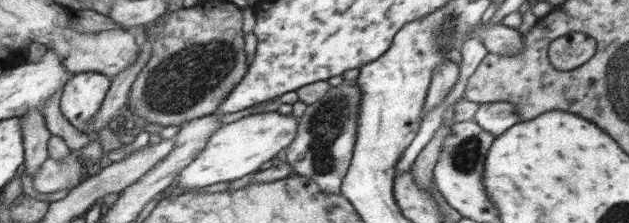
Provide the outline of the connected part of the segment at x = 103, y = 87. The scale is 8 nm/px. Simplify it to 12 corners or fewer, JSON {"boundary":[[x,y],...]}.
{"boundary":[[99,72],[72,75],[61,110],[91,140],[112,79]]}

